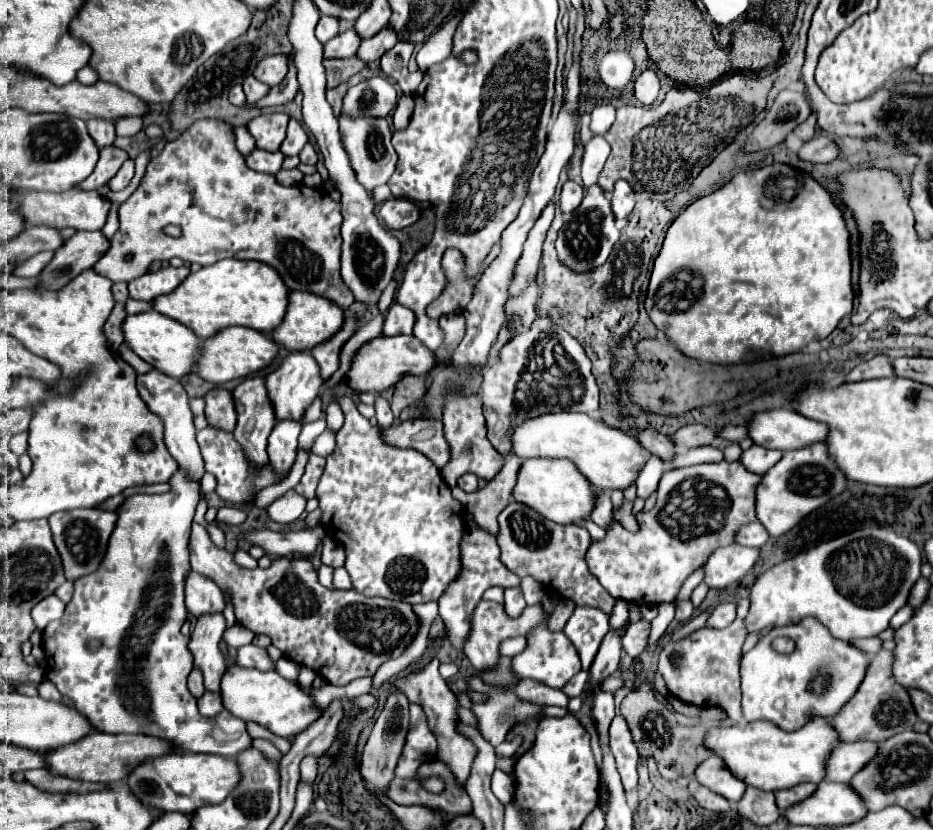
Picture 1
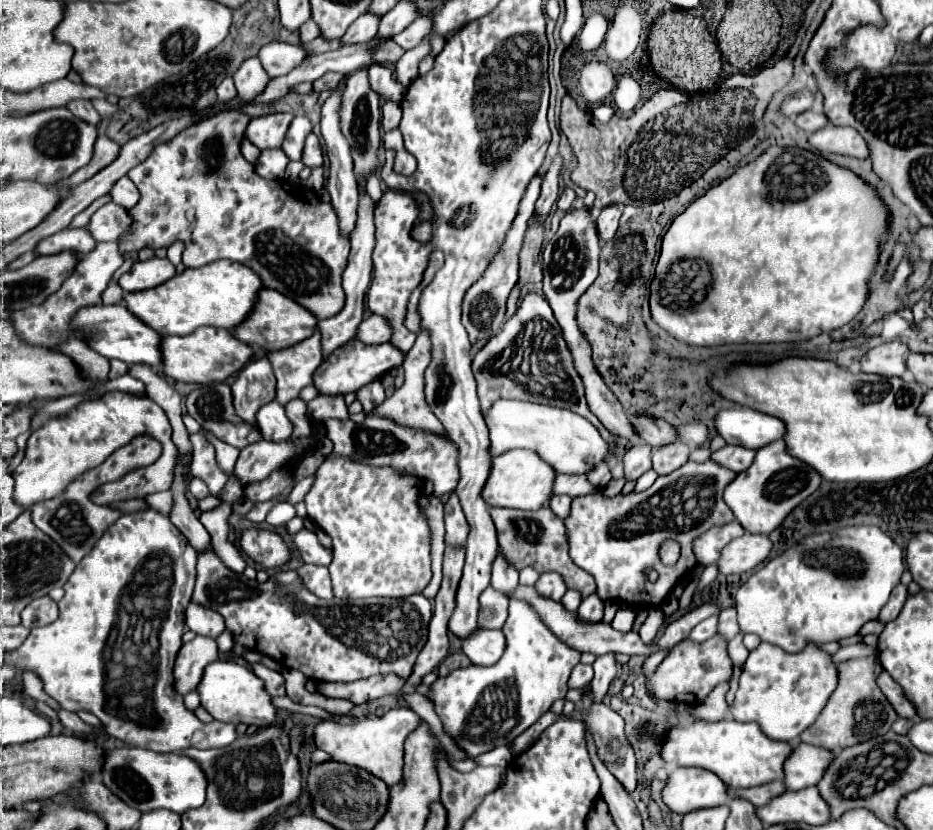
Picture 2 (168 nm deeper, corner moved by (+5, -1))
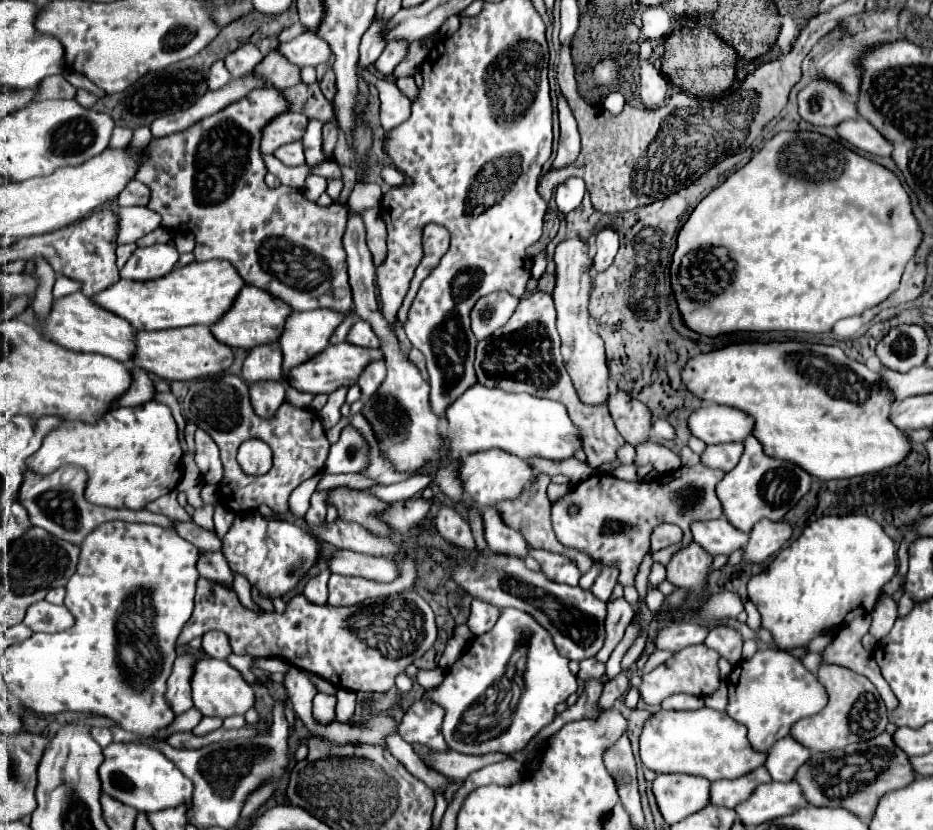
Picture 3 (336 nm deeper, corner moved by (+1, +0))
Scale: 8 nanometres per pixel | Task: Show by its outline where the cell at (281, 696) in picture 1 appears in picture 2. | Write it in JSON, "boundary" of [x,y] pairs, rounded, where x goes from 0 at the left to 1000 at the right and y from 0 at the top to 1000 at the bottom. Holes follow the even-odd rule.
{"boundary":[[[229,796],[219,806],[219,816],[210,828],[214,837],[214,849],[234,869],[242,871],[264,871],[264,873],[289,873],[296,869],[296,854],[292,849],[292,840],[285,837],[281,828],[281,818],[277,818],[266,804],[253,796]]]}

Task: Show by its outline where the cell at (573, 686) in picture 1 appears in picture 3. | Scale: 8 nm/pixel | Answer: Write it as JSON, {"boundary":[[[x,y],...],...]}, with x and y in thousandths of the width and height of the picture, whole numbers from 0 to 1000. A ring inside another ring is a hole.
{"boundary":[[[630,793],[630,795],[624,795],[622,798],[622,810],[620,810],[620,817],[622,819],[632,819],[632,817],[643,817],[647,812],[647,800],[641,798],[639,793]]]}

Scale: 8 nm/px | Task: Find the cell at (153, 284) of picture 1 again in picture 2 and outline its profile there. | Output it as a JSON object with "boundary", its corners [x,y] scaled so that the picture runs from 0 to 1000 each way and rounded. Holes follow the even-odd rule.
{"boundary":[[[163,310],[159,314],[146,314],[141,319],[141,324],[126,336],[126,343],[135,353],[141,353],[141,351],[150,351],[150,348],[169,346],[186,331],[189,331],[189,324],[180,312]]]}

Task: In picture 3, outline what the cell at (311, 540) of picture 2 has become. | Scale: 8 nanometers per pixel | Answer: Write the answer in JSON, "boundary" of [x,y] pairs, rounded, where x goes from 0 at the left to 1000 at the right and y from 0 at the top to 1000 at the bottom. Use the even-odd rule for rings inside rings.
{"boundary":[[[360,663],[349,677],[360,692],[390,694],[405,701],[420,701],[427,692],[424,682],[416,672],[401,672],[397,667],[384,667],[377,663]]]}

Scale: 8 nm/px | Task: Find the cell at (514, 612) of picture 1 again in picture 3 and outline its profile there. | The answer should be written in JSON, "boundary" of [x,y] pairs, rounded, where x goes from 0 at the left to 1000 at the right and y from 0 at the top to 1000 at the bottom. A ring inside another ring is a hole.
{"boundary":[[[532,612],[517,614],[517,624],[519,624],[519,646],[527,667],[551,667],[553,672],[566,670],[566,655],[553,639],[549,639],[538,629]]]}

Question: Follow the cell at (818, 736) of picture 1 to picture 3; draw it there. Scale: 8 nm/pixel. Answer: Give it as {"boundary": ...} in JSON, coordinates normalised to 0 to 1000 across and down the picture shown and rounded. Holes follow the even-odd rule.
{"boundary":[[[750,853],[742,858],[703,858],[688,880],[686,887],[686,913],[692,925],[714,933],[714,930],[733,930],[744,935],[755,935],[761,942],[774,937],[795,937],[812,923],[819,923],[821,908],[804,899],[800,889],[800,875],[787,870],[778,858],[763,853]]]}

